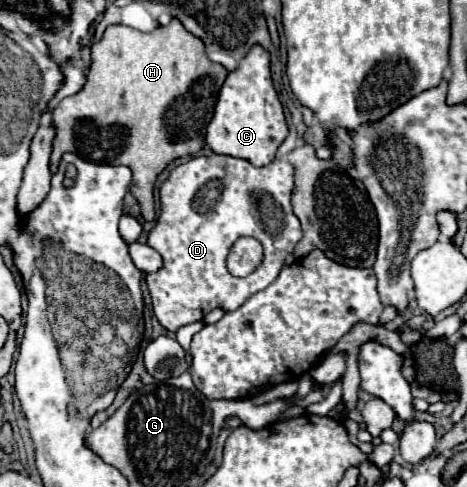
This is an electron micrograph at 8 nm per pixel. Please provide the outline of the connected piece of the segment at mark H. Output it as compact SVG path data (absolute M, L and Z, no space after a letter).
M172 19L166 27L156 27L152 33L140 33L124 25L108 27L102 39L92 45L92 65L84 87L76 95L62 99L52 111L56 137L52 143L50 173L58 171L60 157L68 151L92 163L126 165L132 171L130 193L138 201L142 217L154 221L154 181L170 161L196 155L202 149L206 123L210 123L218 87L222 87L226 75L228 71L222 65L206 59L204 43L190 35L178 19Z

